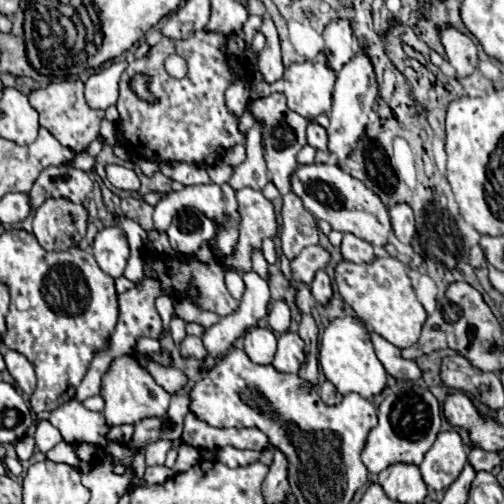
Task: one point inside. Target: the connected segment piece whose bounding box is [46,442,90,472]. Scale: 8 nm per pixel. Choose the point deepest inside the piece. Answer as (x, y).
(63, 452)

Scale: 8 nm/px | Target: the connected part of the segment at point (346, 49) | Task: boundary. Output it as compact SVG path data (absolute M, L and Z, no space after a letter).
M344 18L330 20L324 28L324 40L326 40L324 54L328 56L330 68L338 72L356 52L356 40L350 20Z

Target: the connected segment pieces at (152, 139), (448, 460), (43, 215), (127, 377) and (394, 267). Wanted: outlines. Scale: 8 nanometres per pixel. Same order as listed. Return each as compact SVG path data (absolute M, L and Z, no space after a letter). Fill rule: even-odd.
M200 30L188 40L170 40L162 38L154 44L148 56L130 60L128 68L120 80L120 98L116 108L120 112L118 118L118 132L126 143L136 148L136 153L142 158L156 160L156 162L188 162L198 166L212 166L224 156L224 152L236 144L244 144L244 132L238 128L238 116L234 116L224 102L226 88L234 82L242 70L238 64L234 68L234 58L222 52L226 44L226 36L220 32ZM170 54L178 54L186 60L188 72L182 80L170 78L164 70L164 60ZM146 74L148 76L148 90L154 96L154 102L140 100L132 88L132 76ZM206 112L206 116L198 114Z
M440 432L436 444L428 450L420 464L422 480L432 490L446 490L466 464L466 448L462 438L454 432Z
M48 198L34 210L34 236L44 250L68 250L86 234L88 212L82 204Z
M124 354L112 360L108 372L102 376L100 396L104 396L104 416L108 426L136 424L148 416L164 416L170 402L170 394L154 382L146 368L138 364L136 354Z
M376 256L372 264L354 264L342 260L334 268L336 286L342 300L354 308L356 316L370 326L372 332L380 334L384 340L398 348L408 348L420 338L422 324L426 322L426 310L418 302L406 266L392 256Z

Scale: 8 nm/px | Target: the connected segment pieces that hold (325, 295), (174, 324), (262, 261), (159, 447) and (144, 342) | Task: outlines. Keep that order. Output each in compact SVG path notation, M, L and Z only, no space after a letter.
M324 270L316 272L314 282L310 284L310 290L312 290L312 296L316 298L316 302L326 304L326 302L330 300L330 296L332 296L332 286L330 286L330 278L328 278L328 274L326 274Z
M172 316L172 320L170 320L170 336L172 336L172 340L176 344L180 344L182 338L186 336L184 328L186 328L186 322L180 316Z
M256 250L256 252L252 252L252 270L254 270L256 274L264 279L269 278L268 262L266 262L266 258L264 258L262 250Z
M158 440L150 446L146 446L146 466L158 466L158 464L164 464L166 460L166 452L170 450L172 442L166 442L166 440Z
M142 337L137 340L136 343L137 352L151 353L151 352L158 352L160 350L161 346L158 339Z

